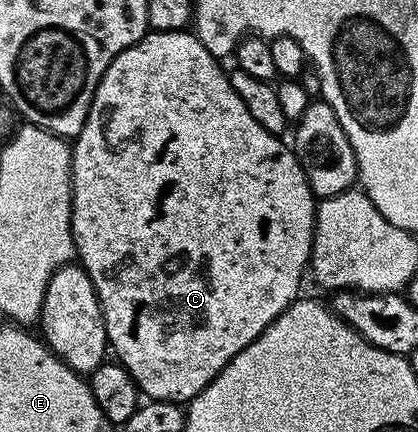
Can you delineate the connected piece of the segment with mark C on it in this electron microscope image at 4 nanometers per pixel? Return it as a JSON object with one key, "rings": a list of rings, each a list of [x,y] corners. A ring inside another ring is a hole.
{"rings":[[[188,30],[146,33],[138,43],[123,49],[123,53],[119,53],[115,57],[115,61],[111,61],[111,65],[107,65],[107,73],[103,73],[103,77],[95,89],[95,97],[91,101],[91,109],[87,113],[87,121],[83,125],[81,132],[75,136],[71,143],[71,150],[73,152],[73,212],[71,213],[73,246],[81,268],[91,277],[91,281],[97,290],[97,300],[101,306],[101,319],[105,323],[105,338],[108,346],[111,348],[112,354],[113,351],[117,354],[114,355],[116,362],[125,367],[127,373],[137,382],[137,390],[142,396],[148,397],[150,400],[162,399],[168,403],[179,403],[182,405],[188,404],[190,399],[194,399],[240,351],[247,349],[247,345],[251,345],[251,341],[259,338],[292,305],[294,299],[298,298],[300,291],[297,290],[301,287],[301,278],[307,275],[307,268],[311,263],[311,256],[313,254],[313,222],[317,216],[315,196],[307,185],[307,177],[299,165],[297,154],[294,153],[292,146],[284,138],[267,133],[267,129],[263,129],[263,125],[259,125],[259,121],[255,121],[255,117],[251,117],[251,113],[247,113],[247,105],[243,105],[243,101],[239,101],[239,93],[235,93],[226,68],[221,68],[217,63],[220,63],[218,56],[212,55],[198,41],[196,34],[190,33]]]}

